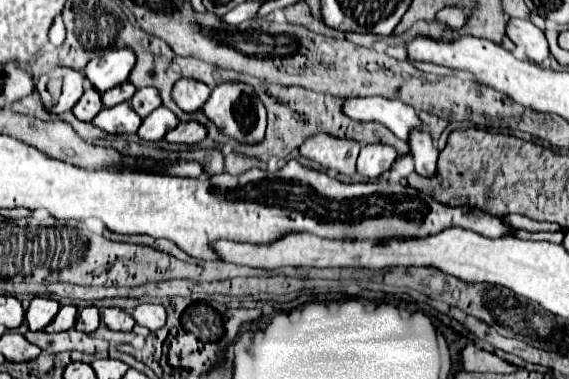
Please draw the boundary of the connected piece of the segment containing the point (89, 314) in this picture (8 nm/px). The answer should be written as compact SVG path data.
M88 306L88 308L80 310L74 328L80 330L80 332L90 334L90 332L94 332L98 328L98 324L100 324L100 310L96 306Z

